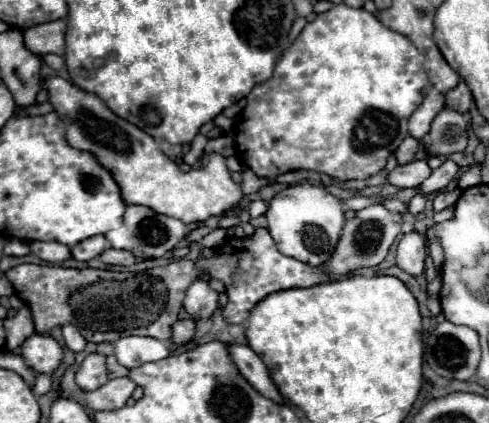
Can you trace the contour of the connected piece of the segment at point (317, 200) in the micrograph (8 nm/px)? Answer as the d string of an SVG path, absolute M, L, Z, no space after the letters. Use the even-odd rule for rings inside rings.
M295 184L295 186L287 186L285 190L281 190L269 204L269 210L267 210L267 230L269 234L273 236L279 252L285 256L293 257L295 260L301 260L309 266L321 266L325 264L331 254L335 252L335 246L341 238L341 230L343 230L343 224L345 224L345 212L343 212L343 204L333 196L329 194L325 188L319 188L319 186L311 186L311 184ZM319 236L331 236L331 240L335 240L335 246L329 246L329 248L319 248Z

